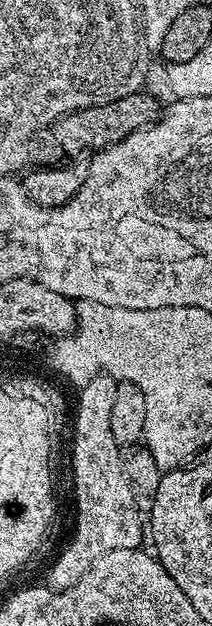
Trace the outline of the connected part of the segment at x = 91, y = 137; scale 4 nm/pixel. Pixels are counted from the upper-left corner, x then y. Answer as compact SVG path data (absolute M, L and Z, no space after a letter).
M148 92L122 96L122 100L114 100L110 104L98 104L63 114L54 123L56 142L60 145L62 153L69 154L67 156L69 159L80 160L85 157L84 150L95 152L120 142L126 136L130 136L130 132L140 130L143 126L156 121L157 117L156 102L148 95Z

